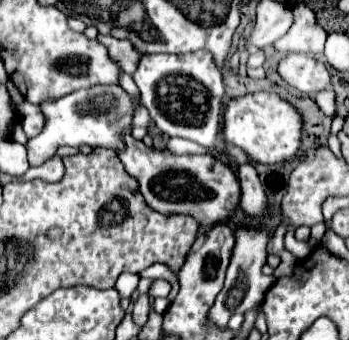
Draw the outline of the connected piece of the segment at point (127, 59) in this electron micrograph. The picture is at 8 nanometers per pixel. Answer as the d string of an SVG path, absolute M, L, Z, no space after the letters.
M99 35L97 41L103 43L103 45L109 49L111 57L115 57L115 61L119 61L119 65L123 67L125 73L133 75L133 73L137 71L143 53L137 51L137 49L131 45L131 41L127 41L127 39L119 41L119 39L111 37L111 35Z

